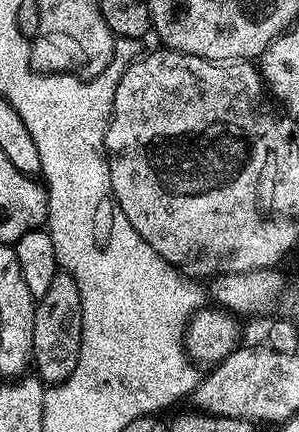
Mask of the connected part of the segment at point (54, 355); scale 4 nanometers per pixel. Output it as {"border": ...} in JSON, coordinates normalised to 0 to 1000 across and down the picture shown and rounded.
{"border":[[[197,625],[157,669],[157,681],[120,697],[120,708],[104,843],[114,854],[124,850],[120,868],[154,891],[204,889],[237,875],[237,856],[251,856],[251,838],[264,838],[278,773],[278,699],[264,662],[237,632]]]}

